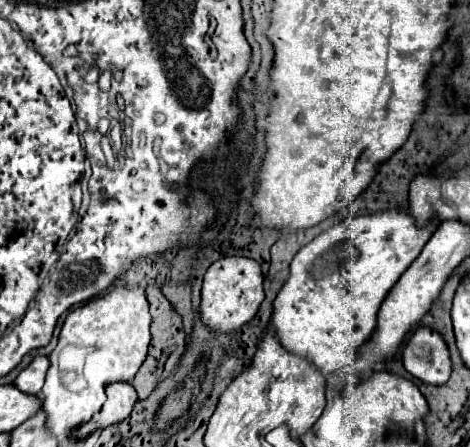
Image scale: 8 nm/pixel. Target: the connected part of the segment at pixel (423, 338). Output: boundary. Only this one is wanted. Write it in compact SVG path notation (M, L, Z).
M421 327L413 335L413 371L423 383L443 385L451 377L451 359L441 335L429 327Z

